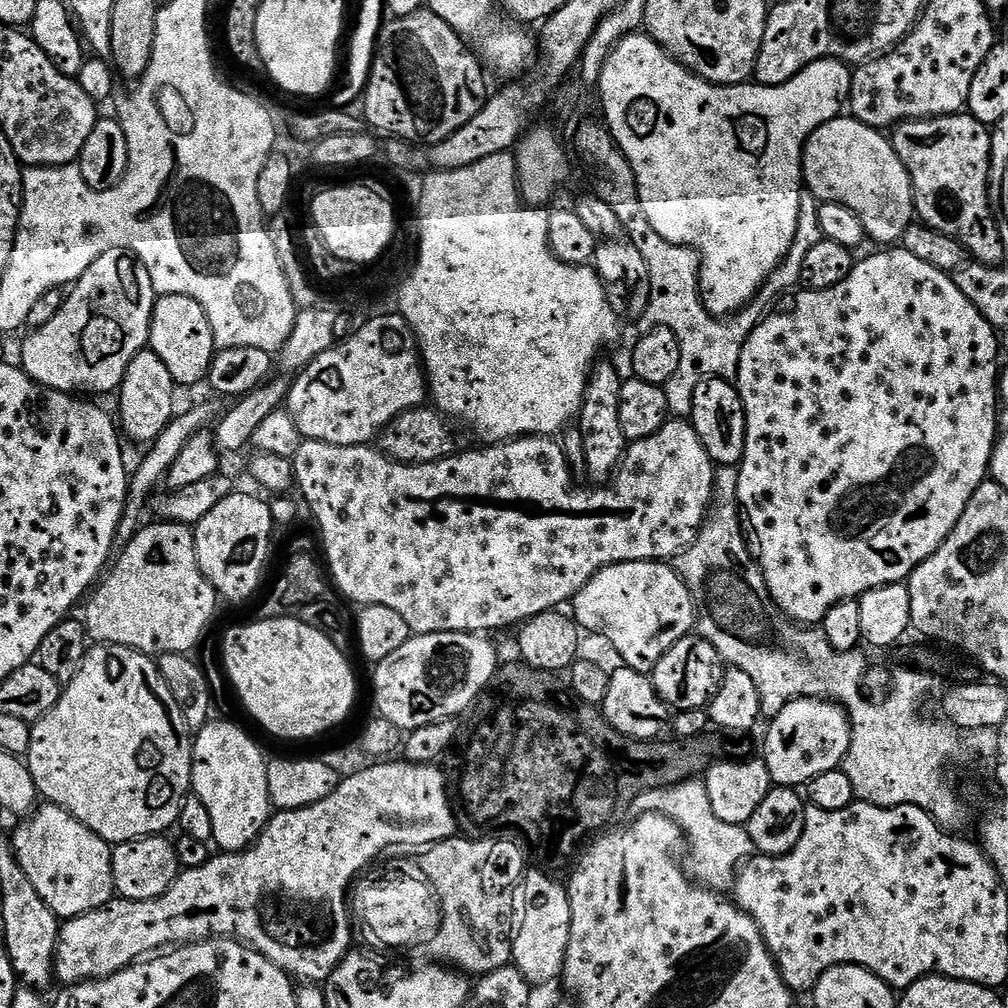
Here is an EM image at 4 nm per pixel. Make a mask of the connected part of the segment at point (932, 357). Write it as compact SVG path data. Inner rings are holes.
M892 246L887 250L876 251L880 252L866 257L865 260L857 259L853 263L850 274L846 278L842 278L842 282L838 282L838 286L830 286L826 290L818 290L817 292L797 291L797 296L785 308L780 308L777 312L770 313L769 316L767 313L757 324L755 330L743 341L738 370L734 377L736 388L740 391L744 417L746 418L746 442L744 443L744 456L738 465L740 477L738 478L736 498L747 523L749 520L752 523L753 530L756 531L756 540L760 543L758 563L761 572L764 574L766 586L772 595L772 600L791 620L805 626L819 625L826 618L829 610L838 602L855 600L878 586L907 581L920 563L933 556L940 549L945 538L954 530L958 518L962 518L974 490L978 490L978 486L985 483L992 463L992 450L995 448L998 439L998 431L996 432L996 408L998 409L998 367L996 368L996 359L1000 356L1000 348L996 345L997 329L992 328L986 322L986 318L982 318L982 314L970 302L970 298L966 298L966 294L962 294L962 290L958 290L955 279L949 273L938 270L934 266L929 266L927 262L922 262L922 258L914 258L914 254L907 252L903 246Z

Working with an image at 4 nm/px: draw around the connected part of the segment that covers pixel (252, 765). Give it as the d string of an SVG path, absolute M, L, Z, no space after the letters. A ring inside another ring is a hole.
M213 719L201 732L195 733L192 741L192 792L210 814L212 840L221 853L242 852L252 847L268 825L274 812L268 793L268 766L263 750L238 725L228 720Z

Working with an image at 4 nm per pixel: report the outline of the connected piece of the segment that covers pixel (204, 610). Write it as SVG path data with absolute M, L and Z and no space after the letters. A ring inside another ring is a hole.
M156 522L153 528L141 527L134 539L123 545L122 551L124 553L121 554L116 569L107 573L108 581L106 576L87 601L89 604L86 627L89 637L100 646L117 644L153 658L171 652L191 653L191 648L203 638L204 631L216 612L216 604L218 605L212 583L205 578L198 566L195 531L186 524Z

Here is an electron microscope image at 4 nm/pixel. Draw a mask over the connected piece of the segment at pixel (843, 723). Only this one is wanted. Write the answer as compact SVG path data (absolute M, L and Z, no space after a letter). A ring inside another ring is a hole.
M823 698L791 700L779 709L771 720L772 725L768 728L768 737L764 740L762 759L770 770L773 785L782 788L804 786L809 780L818 778L818 774L826 774L843 765L852 741L852 721L848 719L848 713L841 705Z

